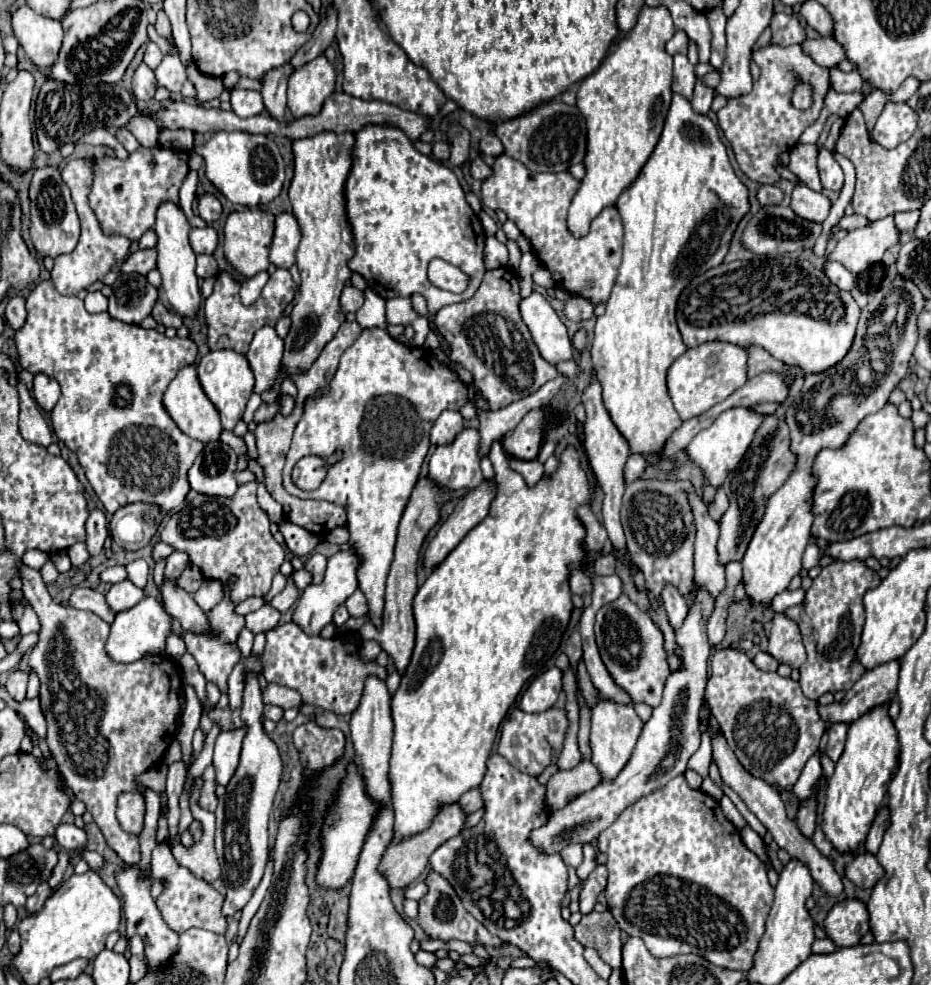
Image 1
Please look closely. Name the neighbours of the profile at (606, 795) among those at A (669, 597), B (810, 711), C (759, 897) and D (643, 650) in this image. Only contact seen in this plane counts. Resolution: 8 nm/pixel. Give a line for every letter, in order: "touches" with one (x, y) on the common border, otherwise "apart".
A: touches (686, 614)
B: touches (706, 682)
C: touches (635, 801)
D: touches (662, 691)

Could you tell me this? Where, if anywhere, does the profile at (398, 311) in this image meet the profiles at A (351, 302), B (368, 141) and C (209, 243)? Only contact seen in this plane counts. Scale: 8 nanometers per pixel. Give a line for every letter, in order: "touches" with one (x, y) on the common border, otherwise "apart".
A: apart
B: touches (399, 296)
C: apart

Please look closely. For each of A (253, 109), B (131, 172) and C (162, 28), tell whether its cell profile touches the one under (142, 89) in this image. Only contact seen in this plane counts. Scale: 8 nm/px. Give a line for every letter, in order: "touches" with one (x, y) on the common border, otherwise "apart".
A: apart
B: apart
C: apart

